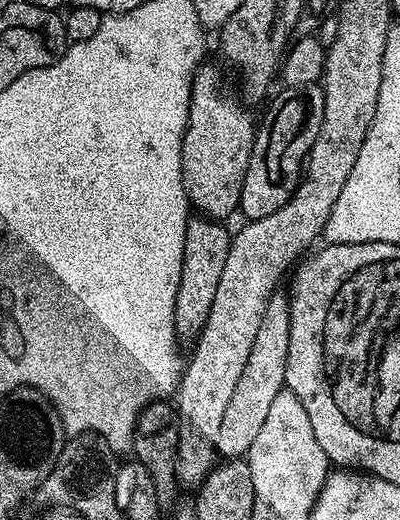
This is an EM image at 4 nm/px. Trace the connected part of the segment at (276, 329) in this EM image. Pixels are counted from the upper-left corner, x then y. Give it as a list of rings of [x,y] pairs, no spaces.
[[[278,291],[266,303],[266,315],[262,315],[262,324],[258,327],[258,335],[254,338],[254,347],[250,347],[250,355],[246,358],[246,368],[230,394],[230,403],[222,414],[222,424],[218,430],[216,452],[224,459],[240,459],[248,454],[258,430],[266,415],[270,415],[270,406],[274,399],[286,387],[286,367],[290,355],[290,303],[288,293]]]

